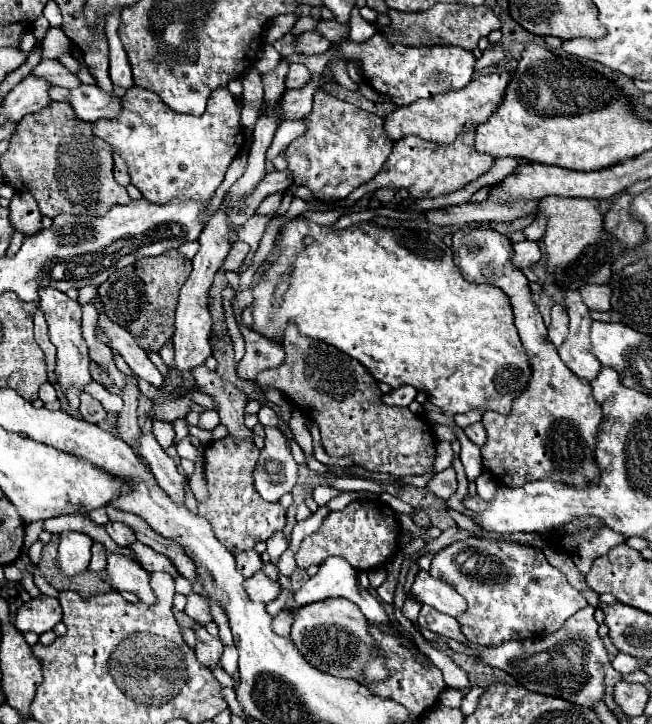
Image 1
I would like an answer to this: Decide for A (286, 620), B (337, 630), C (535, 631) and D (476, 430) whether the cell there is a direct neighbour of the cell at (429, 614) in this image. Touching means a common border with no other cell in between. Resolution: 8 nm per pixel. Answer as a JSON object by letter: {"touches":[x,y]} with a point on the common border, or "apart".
{"A":"apart","B":"apart","C":{"touches":[461,630]},"D":"apart"}

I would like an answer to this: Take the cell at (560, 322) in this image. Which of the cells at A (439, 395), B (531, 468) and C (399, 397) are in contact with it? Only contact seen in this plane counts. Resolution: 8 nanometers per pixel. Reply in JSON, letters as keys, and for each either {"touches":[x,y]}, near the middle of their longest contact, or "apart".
{"A":"apart","B":{"touches":[549,339]},"C":"apart"}

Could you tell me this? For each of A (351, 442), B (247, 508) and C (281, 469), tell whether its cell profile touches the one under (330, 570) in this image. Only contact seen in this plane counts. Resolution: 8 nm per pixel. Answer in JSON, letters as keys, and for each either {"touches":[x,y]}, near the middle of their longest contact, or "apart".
{"A":"apart","B":"apart","C":"apart"}

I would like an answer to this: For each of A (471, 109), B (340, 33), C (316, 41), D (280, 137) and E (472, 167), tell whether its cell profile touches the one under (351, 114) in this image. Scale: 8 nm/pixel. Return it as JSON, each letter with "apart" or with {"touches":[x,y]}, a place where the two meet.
{"A":{"touches":[387,132]},"B":"apart","C":"apart","D":{"touches":[297,137]},"E":{"touches":[373,176]}}

